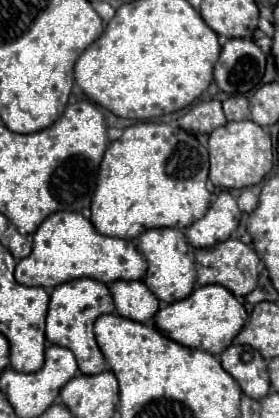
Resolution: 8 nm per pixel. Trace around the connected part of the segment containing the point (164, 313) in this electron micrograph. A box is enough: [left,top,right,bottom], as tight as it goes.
[154,284,248,354]

